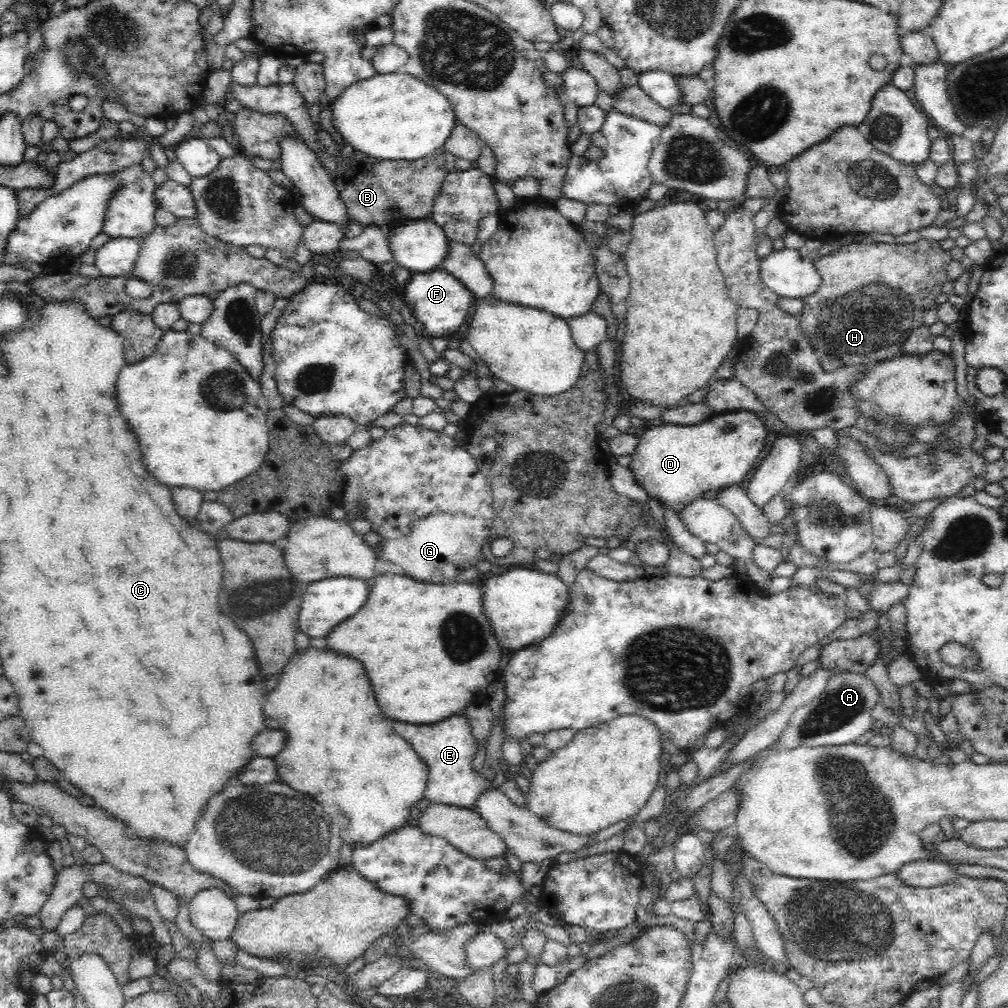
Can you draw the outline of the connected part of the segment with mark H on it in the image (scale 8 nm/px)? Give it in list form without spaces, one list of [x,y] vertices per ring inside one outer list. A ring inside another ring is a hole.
[[[921,236],[910,244],[851,242],[834,254],[813,258],[822,282],[817,292],[800,298],[804,302],[804,310],[799,316],[801,330],[819,356],[834,356],[844,365],[862,365],[872,369],[882,361],[898,357],[902,355],[902,345],[910,334],[924,325],[924,314],[936,308],[942,286],[948,281],[946,267],[950,261],[949,251],[943,250],[938,241],[928,241]]]

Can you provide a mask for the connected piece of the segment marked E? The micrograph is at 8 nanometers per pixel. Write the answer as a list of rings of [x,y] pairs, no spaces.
[[[464,714],[450,716],[434,724],[394,722],[394,730],[410,743],[426,764],[428,781],[424,797],[430,803],[471,809],[484,792],[493,789],[491,782],[482,777],[479,772],[475,772],[472,767],[472,759],[476,756],[478,744]]]

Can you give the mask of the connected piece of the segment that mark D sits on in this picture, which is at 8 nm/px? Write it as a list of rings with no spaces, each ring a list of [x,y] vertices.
[[[749,410],[718,413],[700,424],[654,426],[640,436],[628,467],[649,498],[679,514],[704,492],[739,485],[754,468],[767,433],[764,420]]]

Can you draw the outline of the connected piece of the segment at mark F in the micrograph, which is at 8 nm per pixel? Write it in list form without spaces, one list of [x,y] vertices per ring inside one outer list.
[[[443,268],[430,270],[430,272],[413,273],[408,284],[404,286],[404,292],[408,307],[418,322],[424,326],[424,332],[430,338],[440,338],[458,332],[468,316],[468,310],[474,306],[476,300],[462,281]]]

